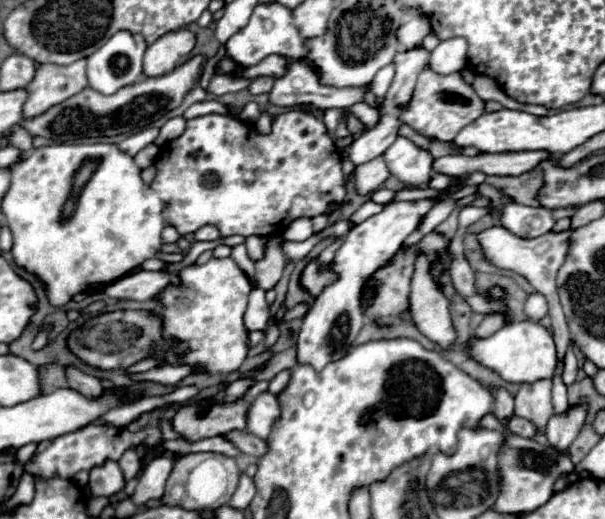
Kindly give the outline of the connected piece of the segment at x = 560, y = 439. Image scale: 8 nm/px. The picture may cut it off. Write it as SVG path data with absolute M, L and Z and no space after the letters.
M585 404L569 408L567 416L551 416L547 426L543 428L549 444L557 450L567 450L569 444L581 432L581 428L585 424L585 416L587 416L587 406Z

